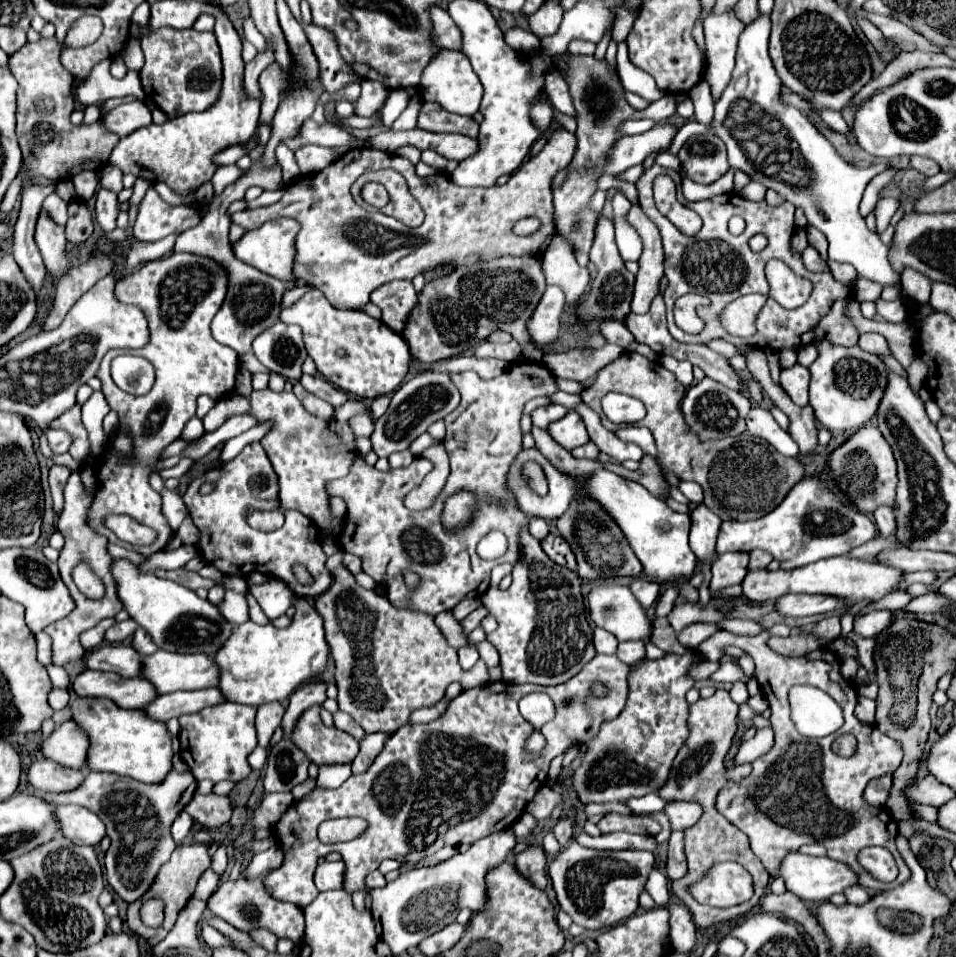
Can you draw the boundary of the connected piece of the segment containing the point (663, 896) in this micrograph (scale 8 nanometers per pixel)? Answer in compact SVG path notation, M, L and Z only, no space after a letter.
M653 869L653 871L649 873L645 891L653 897L653 901L655 901L657 905L665 905L665 903L669 901L669 885L667 885L667 877L665 877L663 873L659 873L657 869Z

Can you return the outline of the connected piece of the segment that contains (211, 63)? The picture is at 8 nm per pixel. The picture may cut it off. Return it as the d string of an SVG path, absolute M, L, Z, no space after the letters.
M157 29L141 39L141 49L145 53L145 65L139 73L143 91L153 103L169 117L179 117L189 111L207 111L221 93L221 55L215 35L199 33L195 29Z

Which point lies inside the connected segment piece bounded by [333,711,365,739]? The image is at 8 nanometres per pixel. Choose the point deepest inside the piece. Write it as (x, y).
(342, 721)

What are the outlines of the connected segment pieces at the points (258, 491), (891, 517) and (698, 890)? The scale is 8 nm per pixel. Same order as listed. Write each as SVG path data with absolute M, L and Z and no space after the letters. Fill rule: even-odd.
M249 443L245 449L231 461L223 463L219 469L205 473L203 477L195 479L187 493L183 495L183 501L187 505L189 517L193 519L195 527L199 529L199 541L195 543L197 551L201 557L211 563L215 569L219 569L223 575L235 575L235 577L245 577L251 571L259 571L269 577L283 579L289 589L299 595L299 597L319 597L325 593L333 581L331 573L325 567L325 553L321 549L321 539L319 539L319 529L315 527L309 517L303 517L299 511L287 511L287 521L281 531L275 533L261 533L261 531L251 531L251 527L245 521L245 513L249 507L257 511L267 511L267 509L277 509L277 475L263 453L263 447L259 443ZM213 483L213 491L207 495L201 495L201 485ZM243 539L249 541L249 545L239 545ZM303 563L309 573L315 577L315 583L311 587L301 585L293 575L291 575L291 565Z
M879 507L875 513L875 525L879 529L881 537L893 537L895 535L895 511L889 507Z
M713 865L705 877L689 885L689 893L703 905L731 907L753 895L751 875L741 865Z

